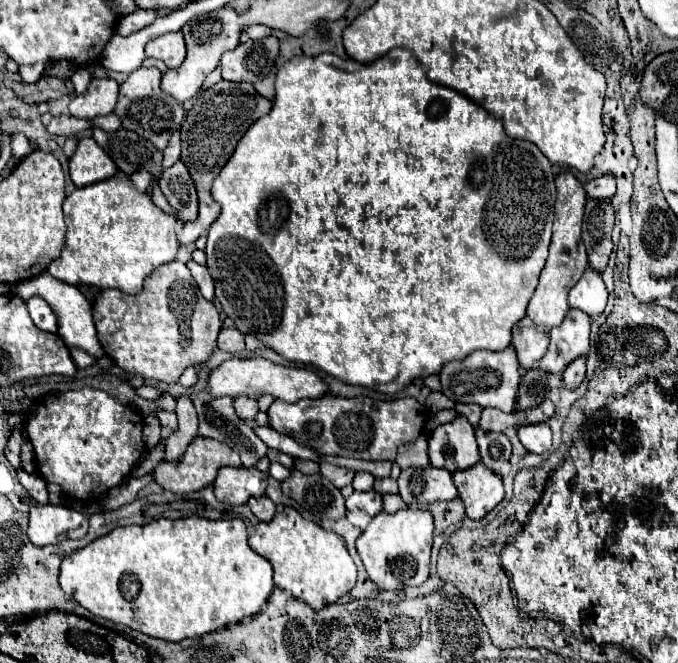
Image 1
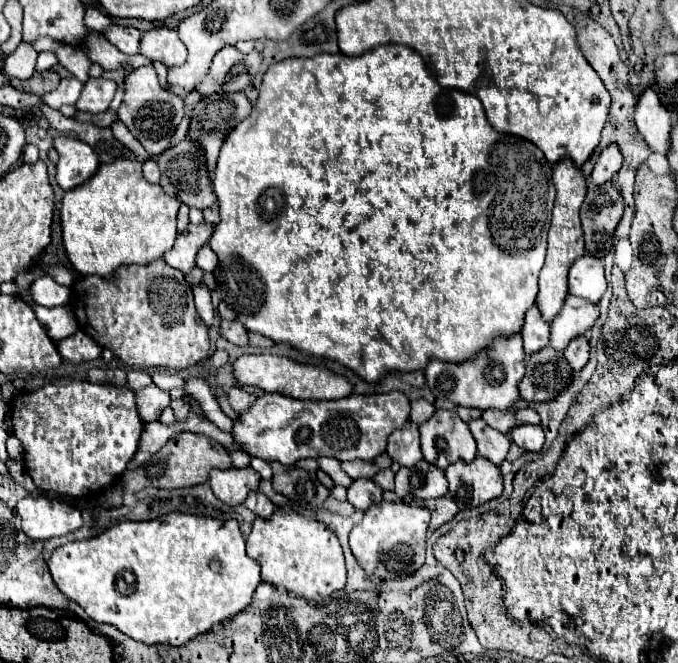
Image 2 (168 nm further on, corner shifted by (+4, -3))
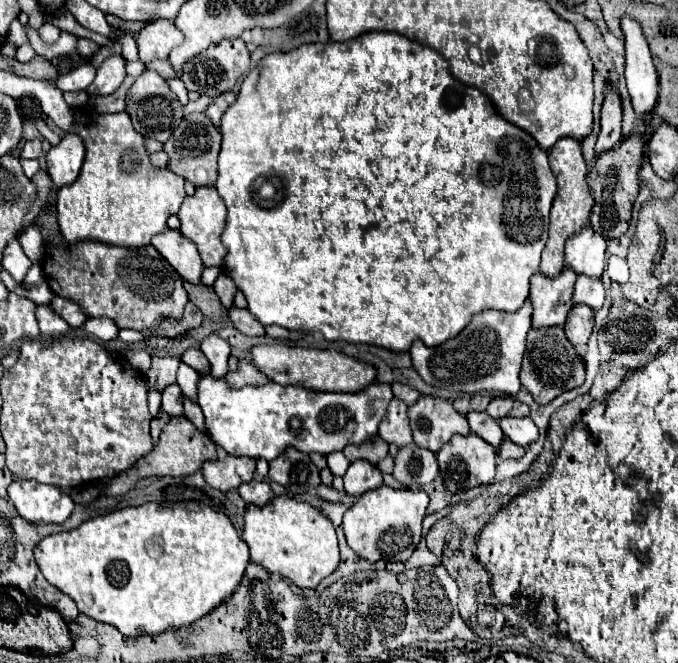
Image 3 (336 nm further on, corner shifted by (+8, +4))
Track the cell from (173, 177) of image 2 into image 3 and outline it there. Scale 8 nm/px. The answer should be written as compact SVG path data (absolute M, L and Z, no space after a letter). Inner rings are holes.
M190 114L184 122L174 130L170 140L164 144L164 152L170 156L168 168L182 178L190 180L196 188L200 186L214 186L216 184L216 156L220 152L220 128L208 120L204 114Z

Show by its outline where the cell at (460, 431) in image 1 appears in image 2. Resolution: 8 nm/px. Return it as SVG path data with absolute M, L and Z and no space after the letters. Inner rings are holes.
M438 409L426 423L420 425L424 459L440 469L456 461L468 463L476 459L476 441L468 425L452 411Z

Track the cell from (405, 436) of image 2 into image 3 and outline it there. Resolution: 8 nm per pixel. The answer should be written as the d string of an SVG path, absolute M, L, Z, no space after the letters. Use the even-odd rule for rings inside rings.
M392 398L392 404L388 406L388 416L384 416L384 420L380 422L380 432L378 432L380 438L384 438L386 442L394 442L398 446L412 442L406 408L408 406L402 400Z

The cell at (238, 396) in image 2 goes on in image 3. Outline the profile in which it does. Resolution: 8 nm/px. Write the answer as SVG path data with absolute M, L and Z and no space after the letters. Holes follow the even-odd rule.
M242 358L238 360L238 370L232 370L228 372L228 382L236 388L242 388L242 386L262 386L262 384L268 384L270 380L252 364L250 358Z

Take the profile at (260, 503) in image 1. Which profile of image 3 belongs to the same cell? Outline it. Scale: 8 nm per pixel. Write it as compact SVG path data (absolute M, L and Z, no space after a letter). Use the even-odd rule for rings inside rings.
M254 478L248 484L240 484L238 492L246 504L256 504L256 506L264 506L272 498L272 490L268 482L260 478Z

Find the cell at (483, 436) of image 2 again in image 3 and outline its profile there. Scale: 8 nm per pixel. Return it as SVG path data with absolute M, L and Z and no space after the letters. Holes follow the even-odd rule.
M468 412L466 418L468 418L470 430L474 434L478 434L482 440L486 440L488 444L492 444L496 450L500 448L500 442L504 440L504 434L502 434L496 418L488 416L486 412Z

